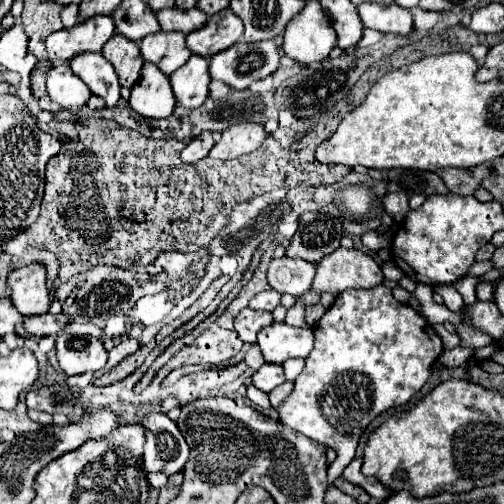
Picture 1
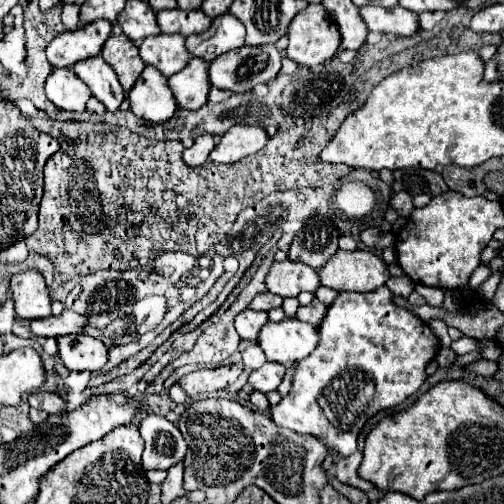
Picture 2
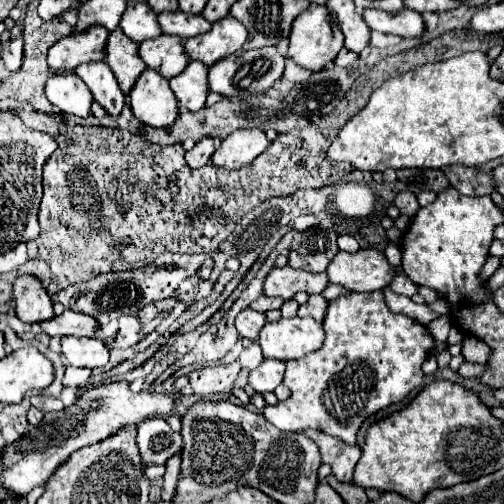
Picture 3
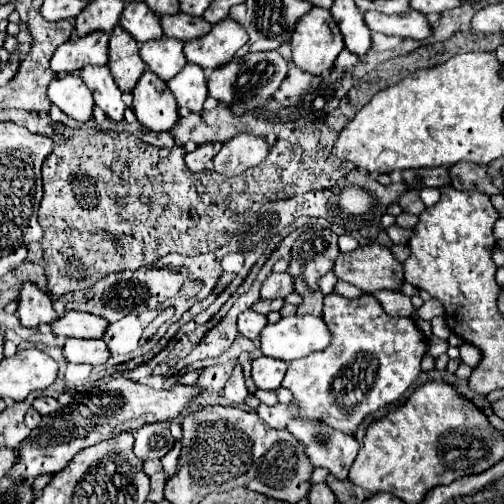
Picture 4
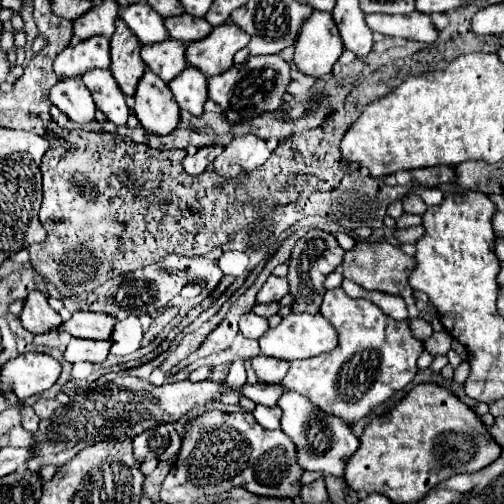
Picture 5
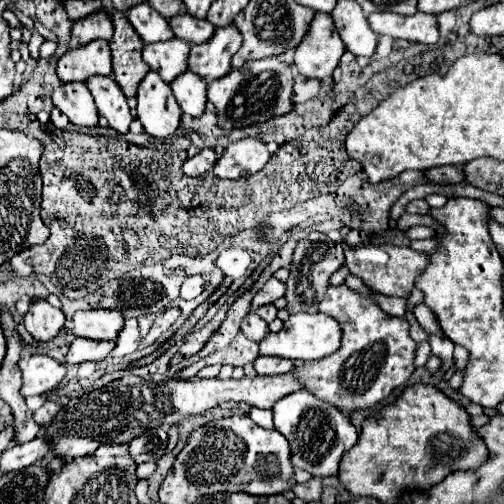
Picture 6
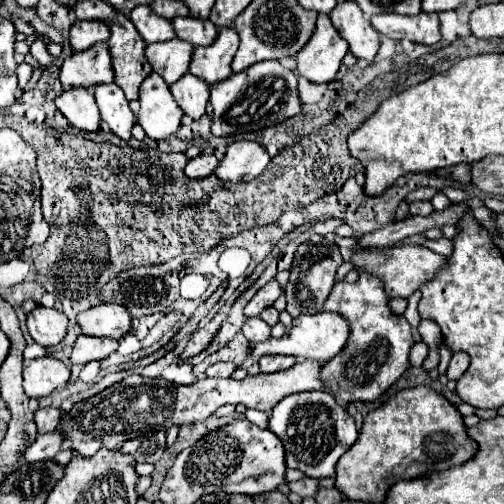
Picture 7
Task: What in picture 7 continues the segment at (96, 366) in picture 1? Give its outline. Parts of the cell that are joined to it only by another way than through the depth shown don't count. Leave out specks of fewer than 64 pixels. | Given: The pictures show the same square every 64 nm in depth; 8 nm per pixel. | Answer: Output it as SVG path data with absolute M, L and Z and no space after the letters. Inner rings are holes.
M78 336L72 348L70 362L72 364L86 364L92 360L102 360L110 356L118 348L118 342L112 338L92 338L92 336Z

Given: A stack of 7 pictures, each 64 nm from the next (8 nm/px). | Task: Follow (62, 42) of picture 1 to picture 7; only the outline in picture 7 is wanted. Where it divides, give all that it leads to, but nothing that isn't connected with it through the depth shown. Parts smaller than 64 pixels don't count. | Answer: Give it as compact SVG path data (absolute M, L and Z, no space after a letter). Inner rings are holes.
M106 42L94 44L84 52L74 52L72 56L68 56L68 60L64 60L60 68L60 82L64 90L72 86L88 88L112 80L114 80L114 72Z

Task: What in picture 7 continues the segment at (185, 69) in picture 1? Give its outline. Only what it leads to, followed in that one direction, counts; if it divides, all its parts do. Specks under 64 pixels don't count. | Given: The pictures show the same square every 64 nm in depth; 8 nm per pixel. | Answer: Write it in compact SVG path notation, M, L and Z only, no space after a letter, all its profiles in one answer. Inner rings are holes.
M188 74L188 76L182 76L180 80L176 80L176 84L172 84L170 90L172 90L172 96L178 102L178 106L190 118L198 120L206 112L206 104L210 98L208 96L210 86L204 84L204 80L196 80L196 76Z

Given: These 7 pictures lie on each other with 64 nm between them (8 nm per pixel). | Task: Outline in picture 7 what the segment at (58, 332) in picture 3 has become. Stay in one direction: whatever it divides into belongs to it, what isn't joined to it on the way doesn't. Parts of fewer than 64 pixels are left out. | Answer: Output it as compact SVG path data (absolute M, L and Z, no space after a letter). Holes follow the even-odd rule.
M100 304L78 314L82 334L120 340L130 330L130 314L120 304Z

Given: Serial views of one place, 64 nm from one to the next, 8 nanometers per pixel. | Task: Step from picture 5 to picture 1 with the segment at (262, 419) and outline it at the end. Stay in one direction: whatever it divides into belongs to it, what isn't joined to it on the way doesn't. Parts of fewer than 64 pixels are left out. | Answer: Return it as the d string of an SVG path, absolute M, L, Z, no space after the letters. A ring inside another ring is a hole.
M386 286L370 290L344 290L338 294L326 314L314 324L314 348L306 358L304 370L294 380L294 390L278 408L280 422L296 432L330 446L338 458L328 466L328 484L342 476L344 468L354 460L358 438L364 428L384 410L406 404L430 378L430 368L442 354L444 346L434 326L410 304L402 304Z

